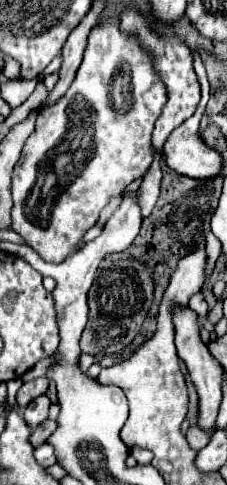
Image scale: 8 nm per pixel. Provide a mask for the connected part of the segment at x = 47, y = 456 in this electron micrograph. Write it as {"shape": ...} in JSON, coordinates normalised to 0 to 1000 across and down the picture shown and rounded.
{"shape":[[[216,913],[172,918],[154,926],[154,942],[163,942],[172,959],[189,959],[189,963],[225,963],[225,959],[251,955],[251,938],[242,938],[242,930],[233,930],[233,922]]]}

